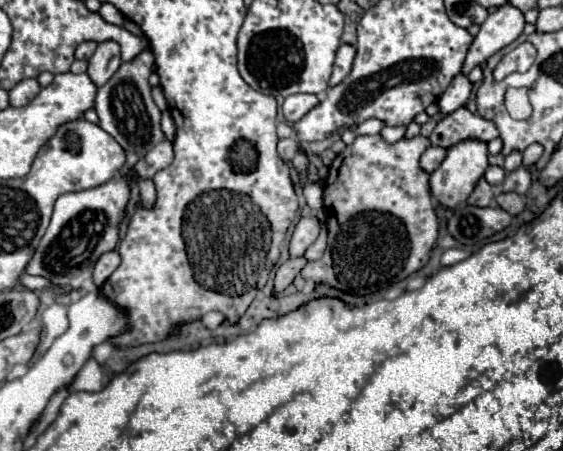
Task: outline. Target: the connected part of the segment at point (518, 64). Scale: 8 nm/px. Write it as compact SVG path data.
M523 42L501 58L501 62L493 70L493 80L501 82L511 72L525 72L533 64L533 60L535 60L535 46Z

